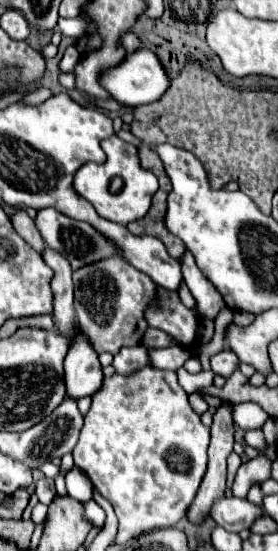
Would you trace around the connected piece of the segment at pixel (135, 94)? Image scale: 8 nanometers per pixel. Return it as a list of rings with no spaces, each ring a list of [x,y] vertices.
[[[137,49],[123,57],[123,63],[115,65],[109,71],[103,71],[101,75],[101,87],[109,93],[111,99],[119,101],[123,107],[139,107],[145,103],[153,103],[163,97],[167,87],[171,85],[169,77],[165,75],[165,69],[161,67],[157,55],[149,49]]]

